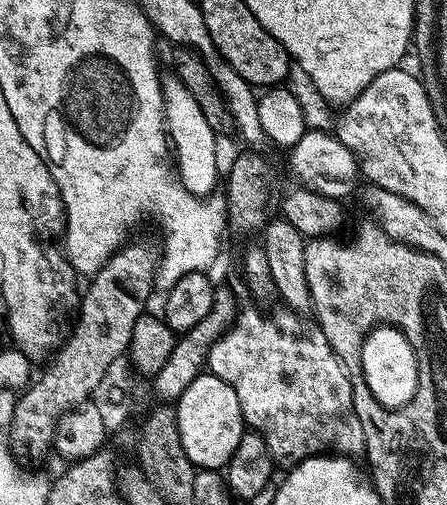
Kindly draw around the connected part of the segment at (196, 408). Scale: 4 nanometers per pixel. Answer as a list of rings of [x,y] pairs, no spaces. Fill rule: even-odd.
[[[202,374],[183,390],[183,394],[175,401],[177,410],[177,425],[179,426],[179,439],[183,441],[183,451],[187,453],[187,458],[191,458],[193,467],[198,470],[221,470],[226,467],[229,459],[235,454],[239,440],[247,432],[247,425],[243,418],[243,410],[239,406],[239,398],[235,395],[235,390],[223,382],[223,378],[212,374]]]

